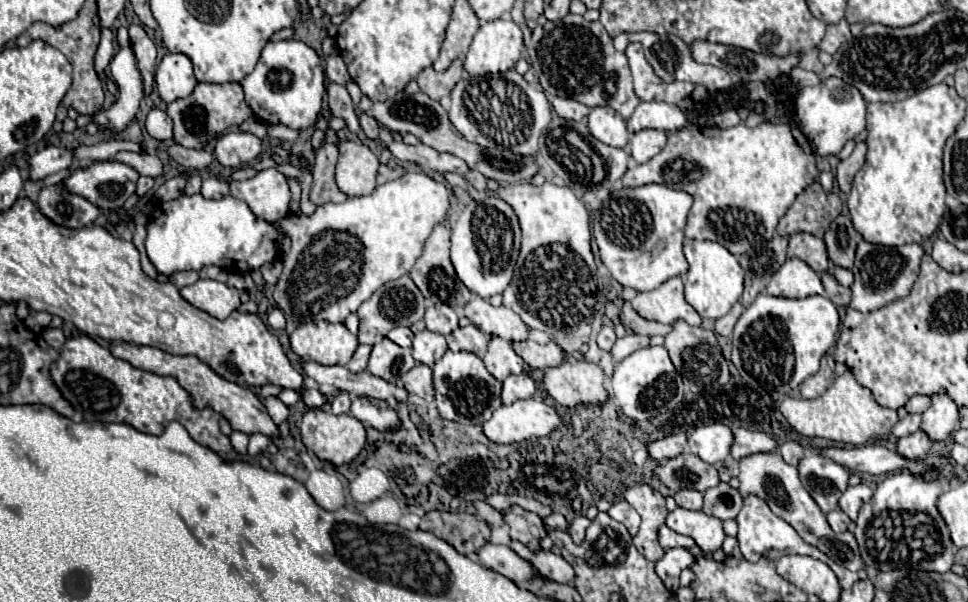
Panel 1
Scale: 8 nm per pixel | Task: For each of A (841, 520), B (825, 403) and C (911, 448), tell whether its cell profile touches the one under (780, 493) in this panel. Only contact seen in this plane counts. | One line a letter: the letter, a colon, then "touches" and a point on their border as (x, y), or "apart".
A: touches (831, 527)
B: apart
C: apart

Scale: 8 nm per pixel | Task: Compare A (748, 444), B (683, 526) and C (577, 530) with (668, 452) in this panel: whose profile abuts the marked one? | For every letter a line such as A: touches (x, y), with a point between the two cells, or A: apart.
A: apart
B: apart
C: apart

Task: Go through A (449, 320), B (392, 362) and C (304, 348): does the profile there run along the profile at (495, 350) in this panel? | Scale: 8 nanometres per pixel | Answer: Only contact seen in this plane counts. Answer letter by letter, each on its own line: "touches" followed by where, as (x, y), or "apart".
A: apart
B: apart
C: apart

